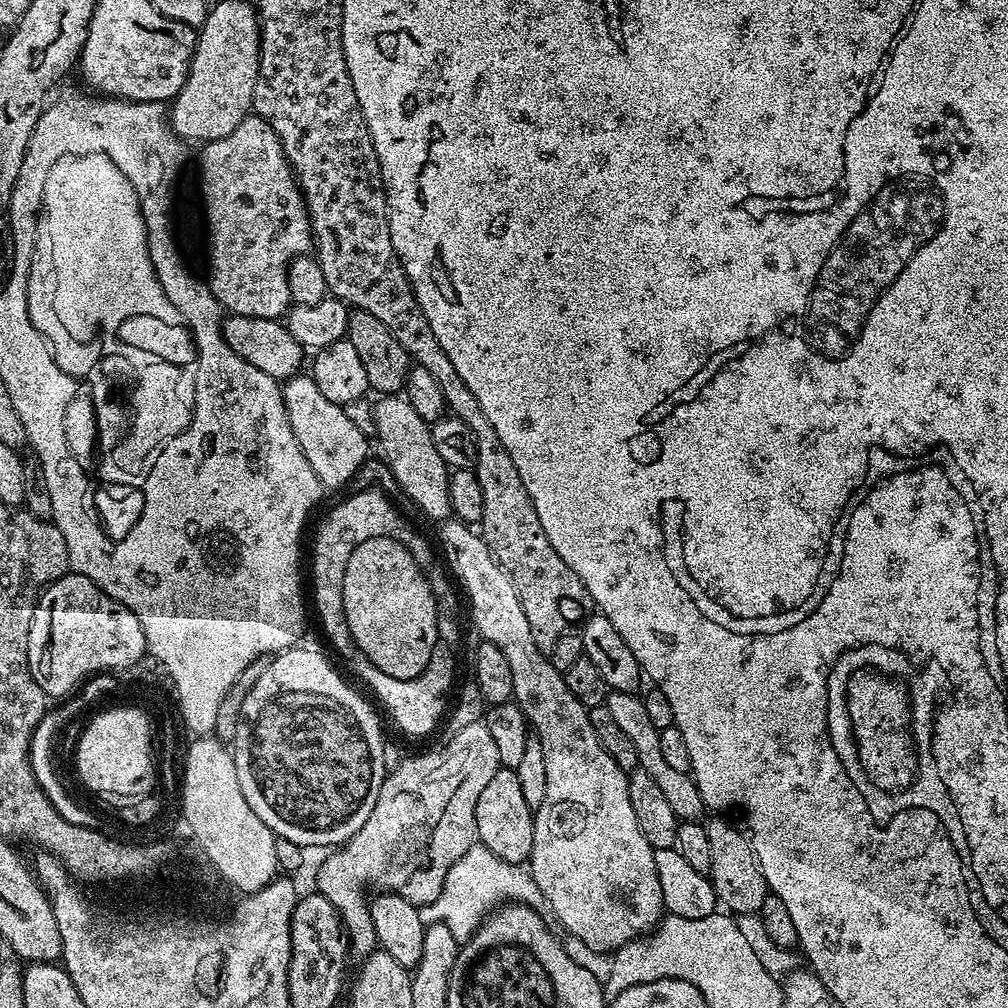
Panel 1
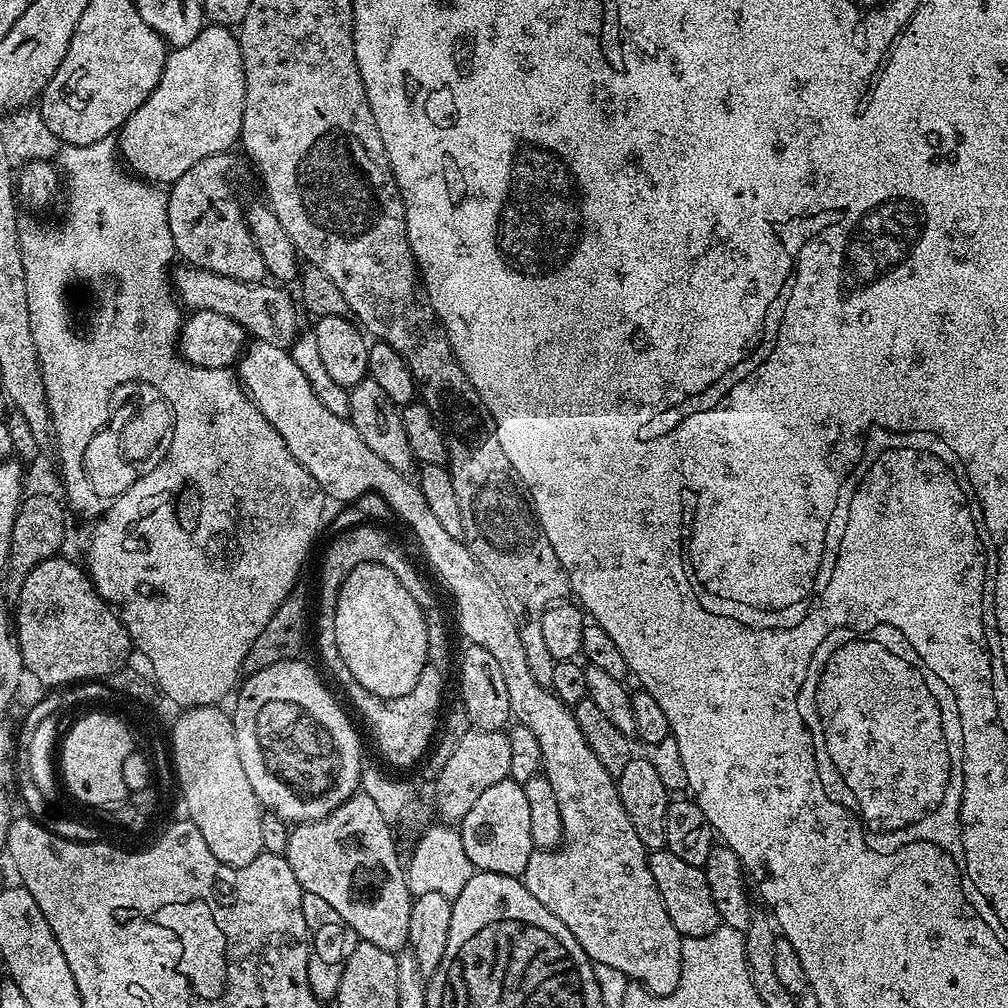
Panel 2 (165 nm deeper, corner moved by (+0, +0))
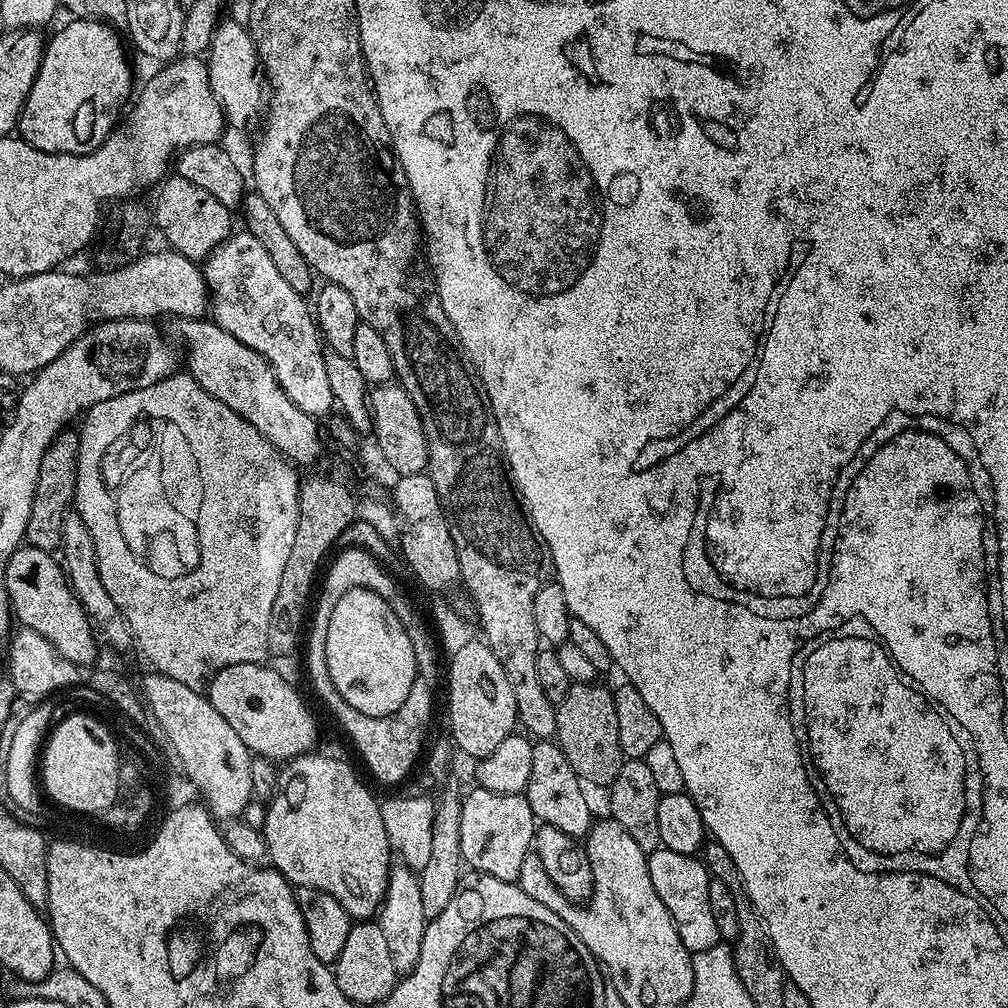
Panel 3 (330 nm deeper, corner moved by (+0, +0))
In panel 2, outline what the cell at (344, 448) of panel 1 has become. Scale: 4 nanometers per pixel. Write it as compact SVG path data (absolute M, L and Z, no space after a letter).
M256 340L245 347L243 356L238 361L238 376L245 392L251 396L260 413L282 434L282 442L294 454L294 458L322 486L325 497L332 496L339 502L351 502L367 492L377 492L386 498L393 517L401 520L406 527L412 528L428 564L440 575L442 583L448 587L452 600L456 603L456 620L460 623L460 632L468 639L469 645L477 644L482 650L490 650L490 655L498 662L502 670L502 679L506 682L506 695L510 698L510 710L515 723L526 726L526 730L534 733L538 747L542 749L540 763L542 775L554 786L554 795L558 797L558 811L562 814L562 830L564 838L559 848L551 850L533 850L530 862L526 862L523 882L526 890L574 934L578 946L593 964L614 966L614 970L622 970L629 981L643 986L647 992L655 996L664 996L676 989L678 969L682 966L682 954L678 951L678 933L674 930L674 922L668 920L666 906L662 906L662 894L658 894L658 886L654 886L654 874L650 874L648 865L649 849L642 846L634 825L622 806L622 798L616 789L616 780L598 762L598 754L590 750L590 742L582 738L582 730L578 730L576 713L569 705L563 704L552 693L551 687L540 684L534 674L530 674L530 665L526 662L526 652L522 650L522 638L517 617L512 615L500 589L484 575L484 569L470 554L463 540L450 538L448 531L438 522L437 516L430 510L426 498L422 498L422 490L415 479L405 473L394 470L394 466L386 466L366 442L354 430L351 420L337 418L330 414L322 402L318 402L318 394L308 381L308 373L298 362L294 362L291 351L279 348L265 340Z

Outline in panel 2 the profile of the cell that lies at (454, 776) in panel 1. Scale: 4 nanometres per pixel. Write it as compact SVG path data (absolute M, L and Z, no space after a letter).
M469 730L466 738L458 742L454 754L444 760L447 765L443 769L442 778L435 781L436 808L440 811L439 818L444 822L458 822L478 802L482 790L494 786L494 782L509 779L510 770L510 742L503 731L481 732Z

